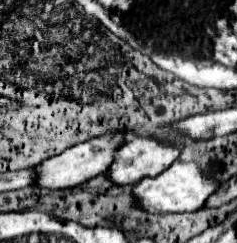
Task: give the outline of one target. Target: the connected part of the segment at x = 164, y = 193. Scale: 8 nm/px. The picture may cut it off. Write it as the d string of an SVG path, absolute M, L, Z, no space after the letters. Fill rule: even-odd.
M173 163L171 169L159 173L157 177L143 177L133 185L135 205L147 213L189 213L205 205L207 197L217 191L217 181L201 175L199 165L195 163Z

